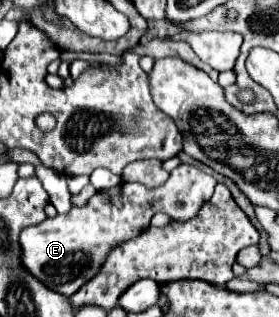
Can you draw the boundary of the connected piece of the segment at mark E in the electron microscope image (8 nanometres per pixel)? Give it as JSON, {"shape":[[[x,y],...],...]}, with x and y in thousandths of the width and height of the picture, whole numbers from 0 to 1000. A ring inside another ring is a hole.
{"shape":[[[642,521],[613,539],[606,571],[563,596],[520,596],[498,577],[434,577],[405,596],[355,603],[312,634],[312,647],[262,653],[240,678],[204,678],[140,710],[90,716],[68,741],[75,836],[154,899],[176,899],[176,912],[219,931],[254,931],[333,874],[341,849],[412,773],[520,729],[563,666],[599,672],[634,697],[699,685],[713,653],[763,615],[771,577],[778,571],[756,552],[706,527]]]}

